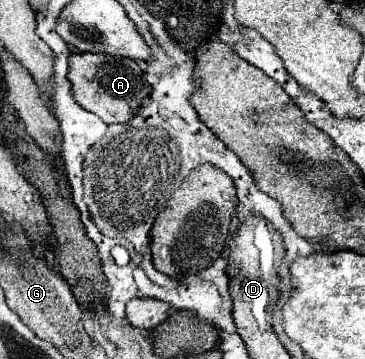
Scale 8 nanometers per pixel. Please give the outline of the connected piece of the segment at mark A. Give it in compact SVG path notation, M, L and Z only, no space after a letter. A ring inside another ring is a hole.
M73 52L69 58L69 80L77 102L103 118L107 124L125 124L133 118L133 112L141 108L141 102L149 98L149 82L143 78L143 70L135 60L115 58L107 54Z

